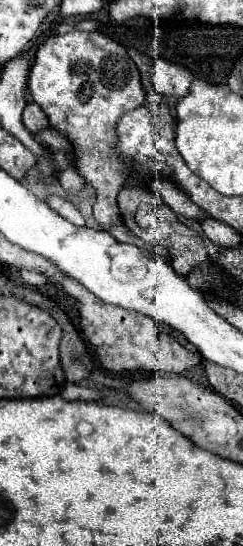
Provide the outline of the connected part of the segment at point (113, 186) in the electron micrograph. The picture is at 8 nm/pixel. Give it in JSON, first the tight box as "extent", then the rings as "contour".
{"extent":[29,32,145,230],"contour":[[[79,32],[51,36],[39,50],[29,74],[29,90],[47,114],[51,126],[73,140],[79,154],[77,170],[97,190],[93,216],[103,230],[123,222],[117,206],[117,194],[127,180],[125,166],[115,150],[115,122],[129,110],[145,102],[139,70],[125,48],[101,32]]]}

